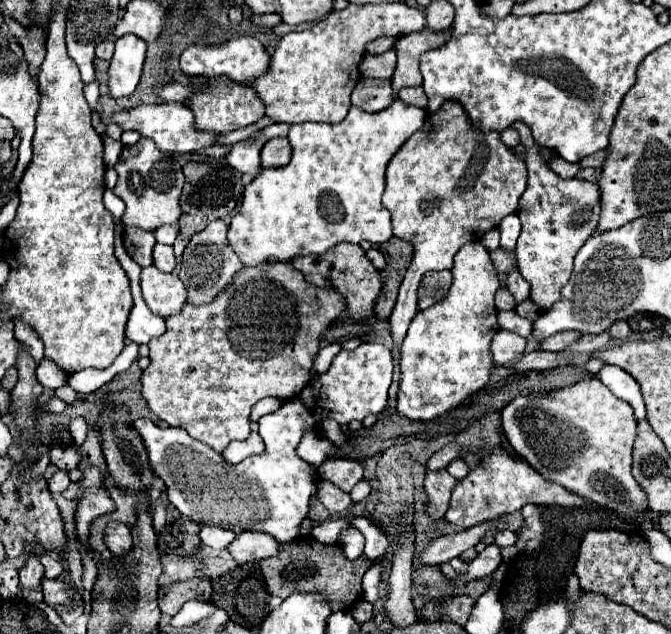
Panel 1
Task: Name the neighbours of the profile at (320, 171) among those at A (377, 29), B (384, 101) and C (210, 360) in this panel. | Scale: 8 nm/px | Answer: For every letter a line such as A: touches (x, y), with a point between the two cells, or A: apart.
A: touches (322, 122)
B: touches (374, 112)
C: touches (267, 262)

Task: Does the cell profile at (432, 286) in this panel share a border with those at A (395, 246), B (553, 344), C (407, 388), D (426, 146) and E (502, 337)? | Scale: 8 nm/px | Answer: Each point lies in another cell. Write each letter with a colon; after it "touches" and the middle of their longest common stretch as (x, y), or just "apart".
A: apart
B: apart
C: touches (444, 297)
D: touches (421, 280)
E: apart

